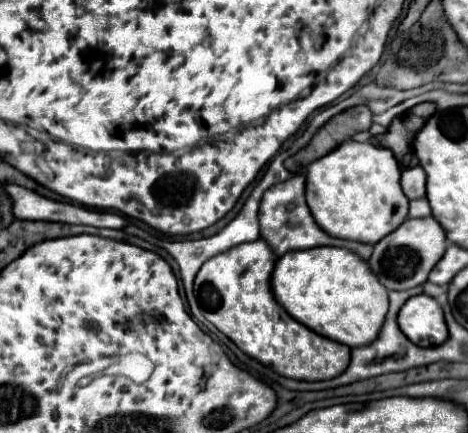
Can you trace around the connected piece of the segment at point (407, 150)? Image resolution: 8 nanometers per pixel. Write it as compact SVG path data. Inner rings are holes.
M421 103L409 109L407 113L393 119L387 133L379 137L379 143L395 153L395 159L399 161L401 169L409 169L419 165L419 159L413 151L413 139L425 125L425 119L429 119L437 111L435 103Z

